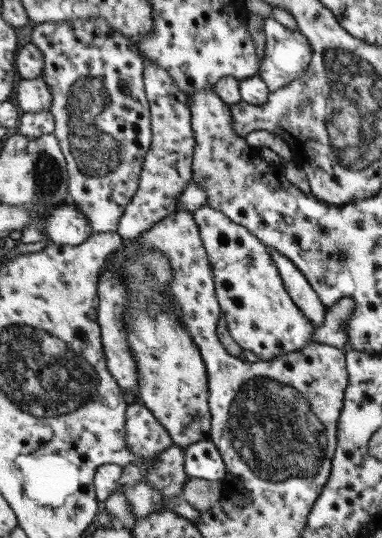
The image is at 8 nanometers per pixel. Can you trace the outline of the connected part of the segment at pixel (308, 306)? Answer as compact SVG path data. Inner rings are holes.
M268 246L268 248L271 252L271 257L281 271L290 299L298 304L298 308L304 311L305 317L309 318L314 326L319 327L322 321L325 320L325 307L320 303L314 290L302 276L302 273L290 262L290 259L275 248L271 246Z

